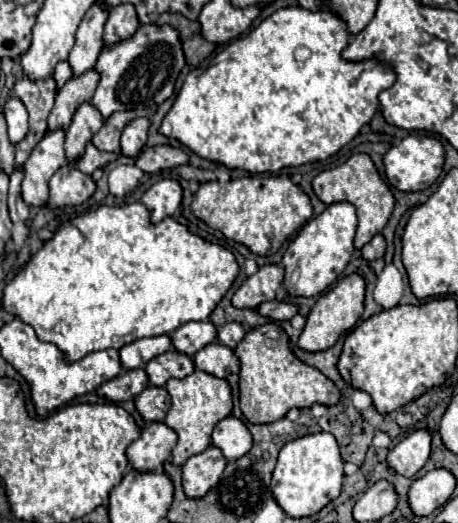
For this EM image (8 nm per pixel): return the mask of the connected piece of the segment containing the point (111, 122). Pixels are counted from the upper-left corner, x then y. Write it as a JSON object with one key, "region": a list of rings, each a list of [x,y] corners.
{"region":[[[127,110],[127,112],[115,112],[113,116],[109,116],[105,120],[105,124],[101,126],[101,130],[91,138],[91,144],[97,150],[105,150],[105,152],[119,152],[119,138],[123,128],[127,126],[127,122],[131,122],[137,116],[145,116],[145,112],[137,112],[137,110]]]}

